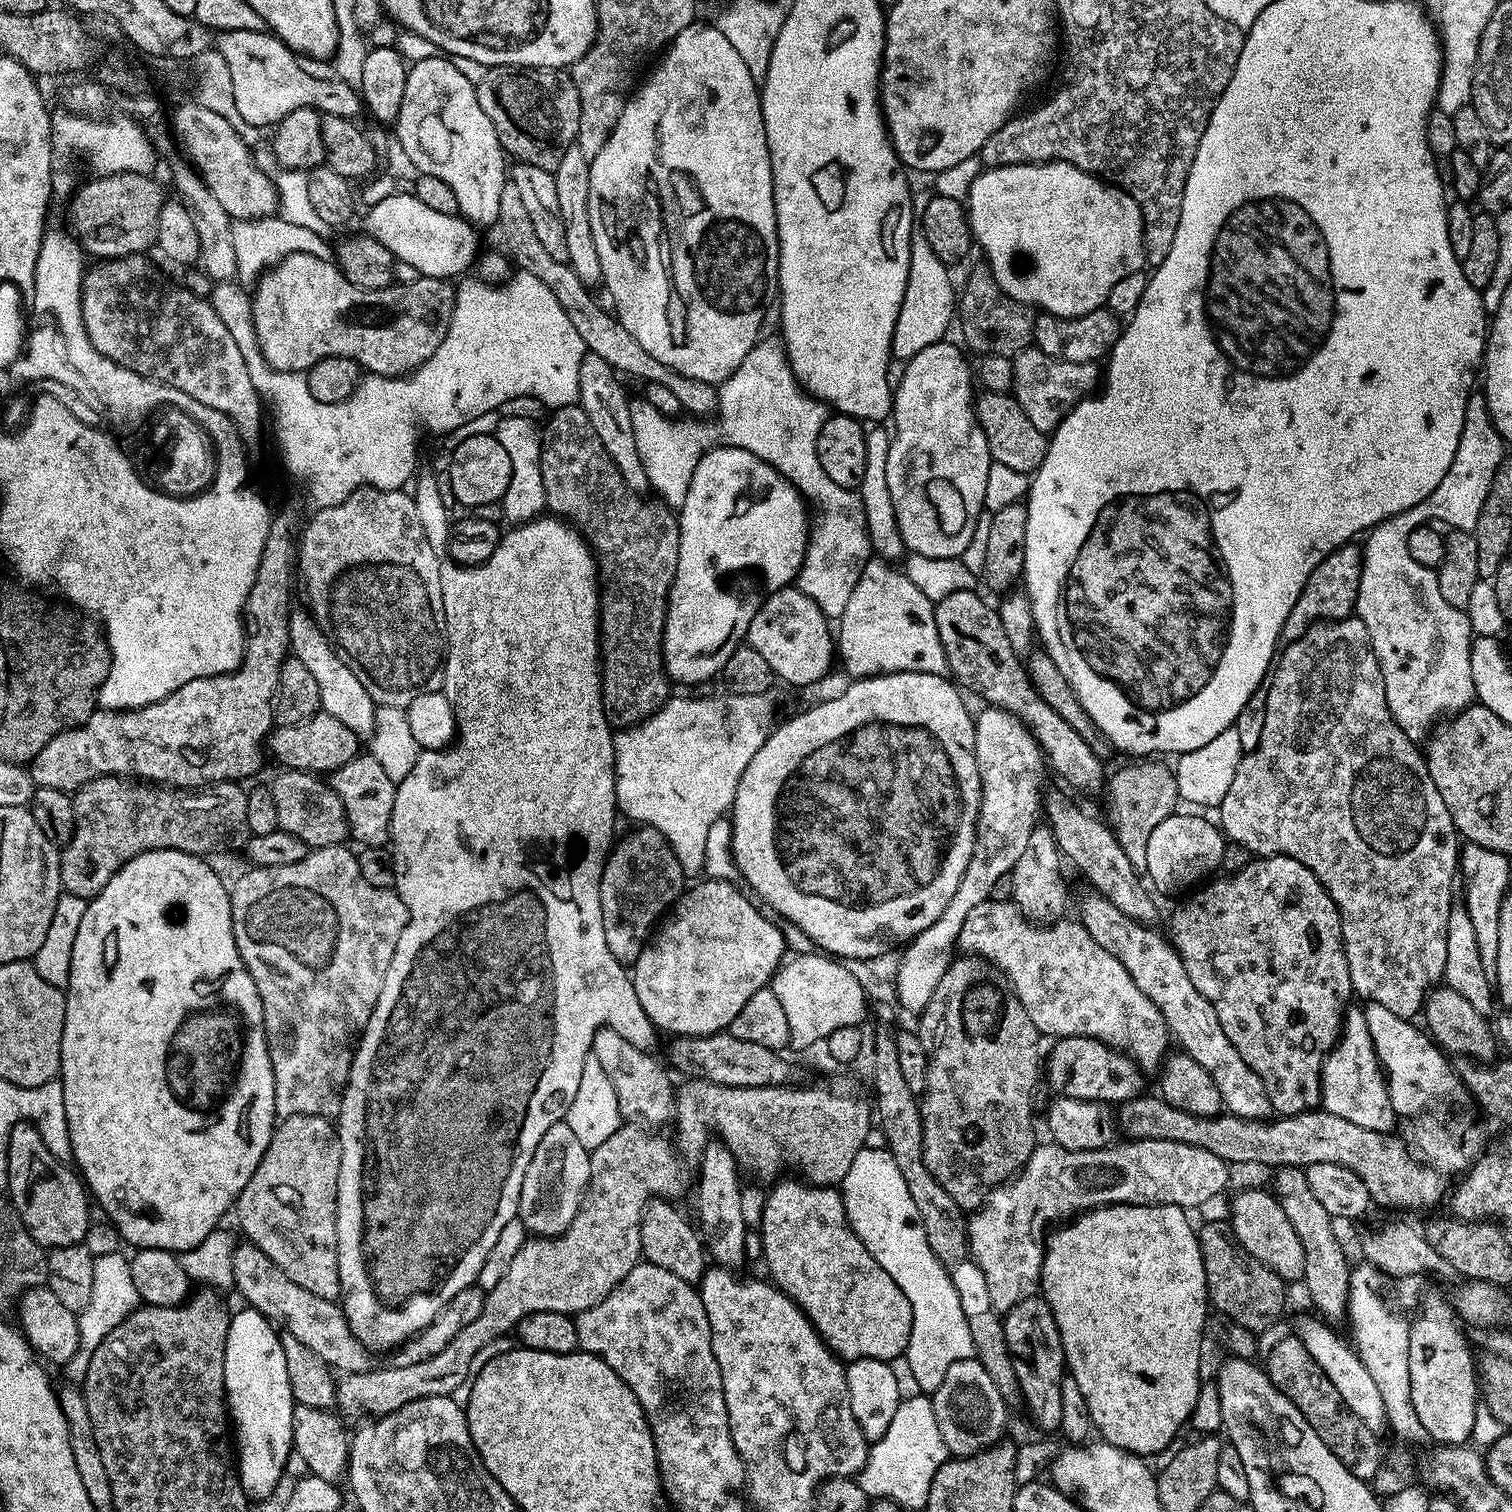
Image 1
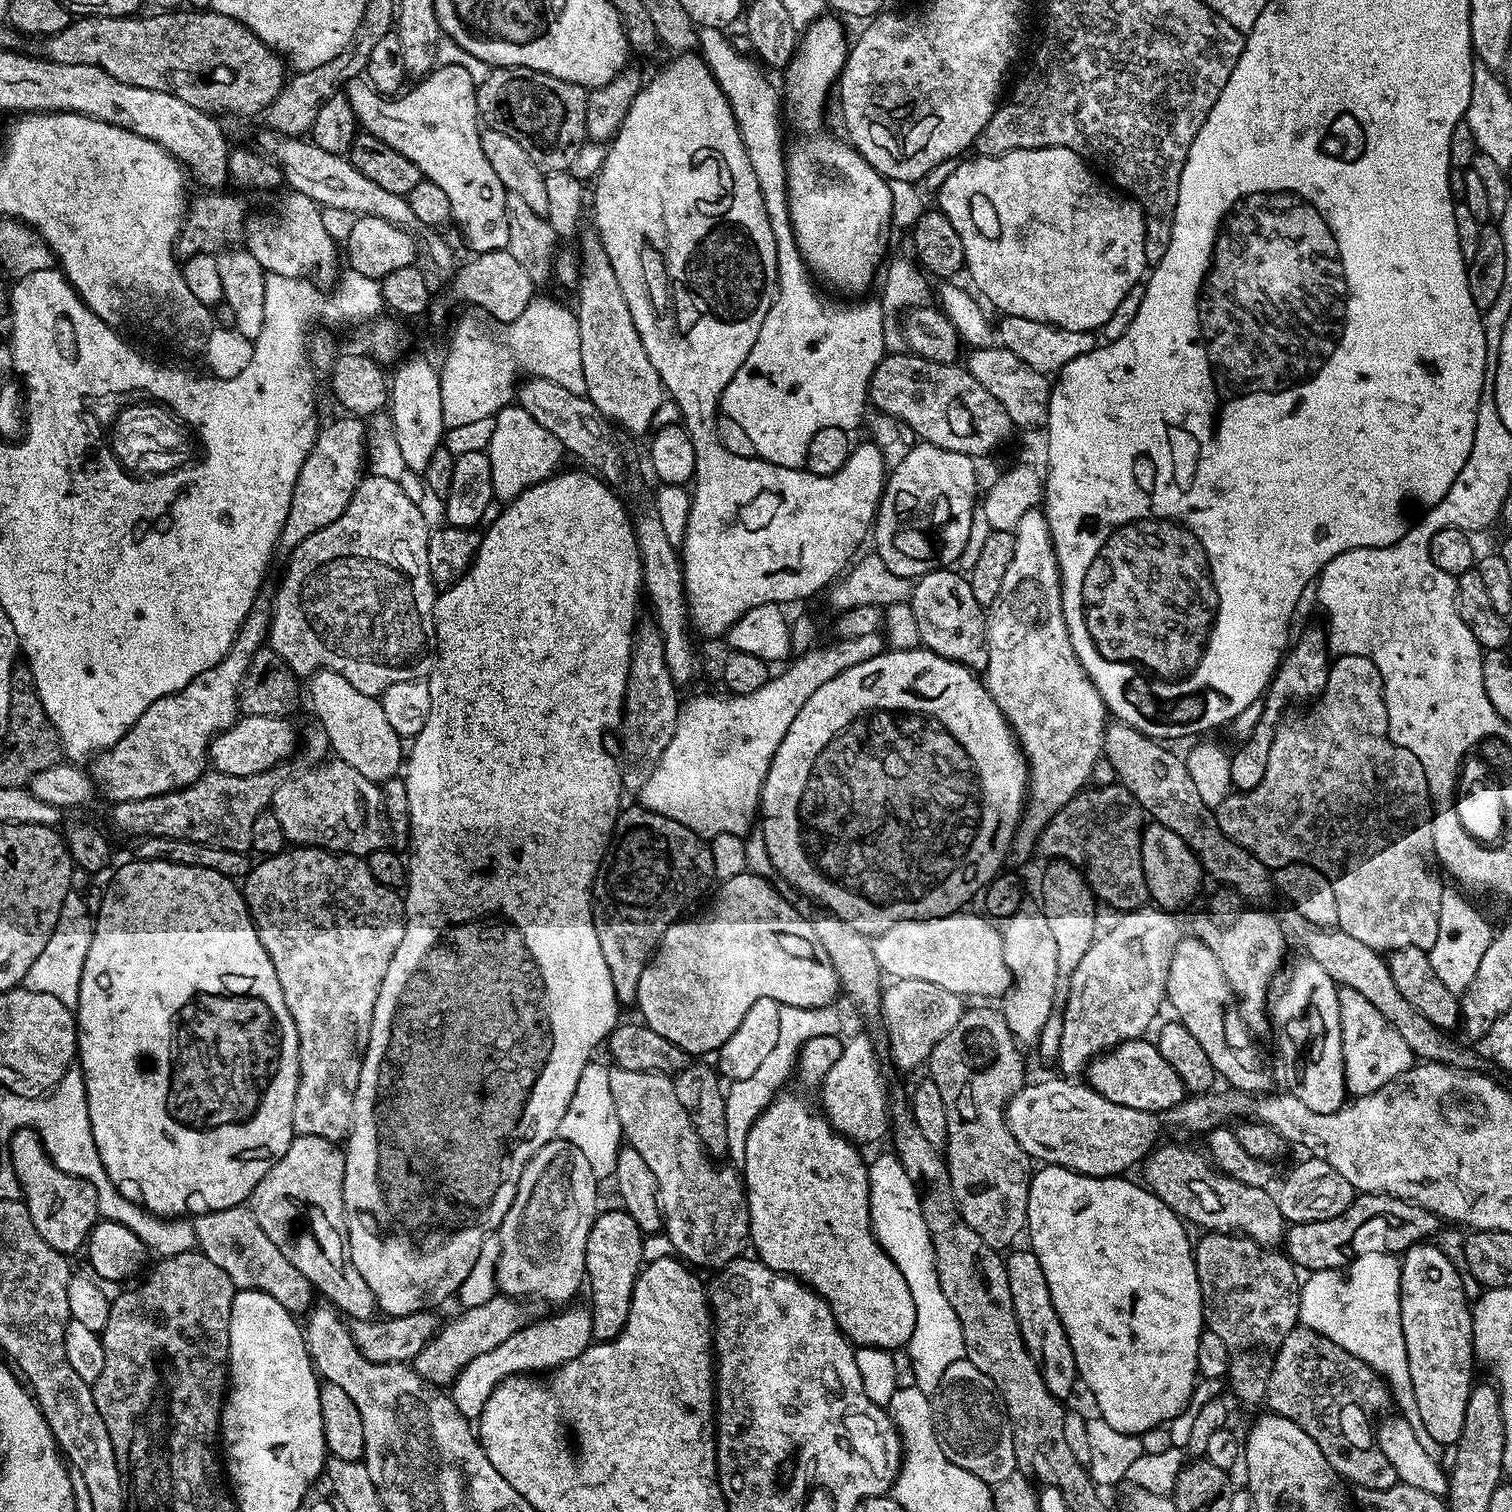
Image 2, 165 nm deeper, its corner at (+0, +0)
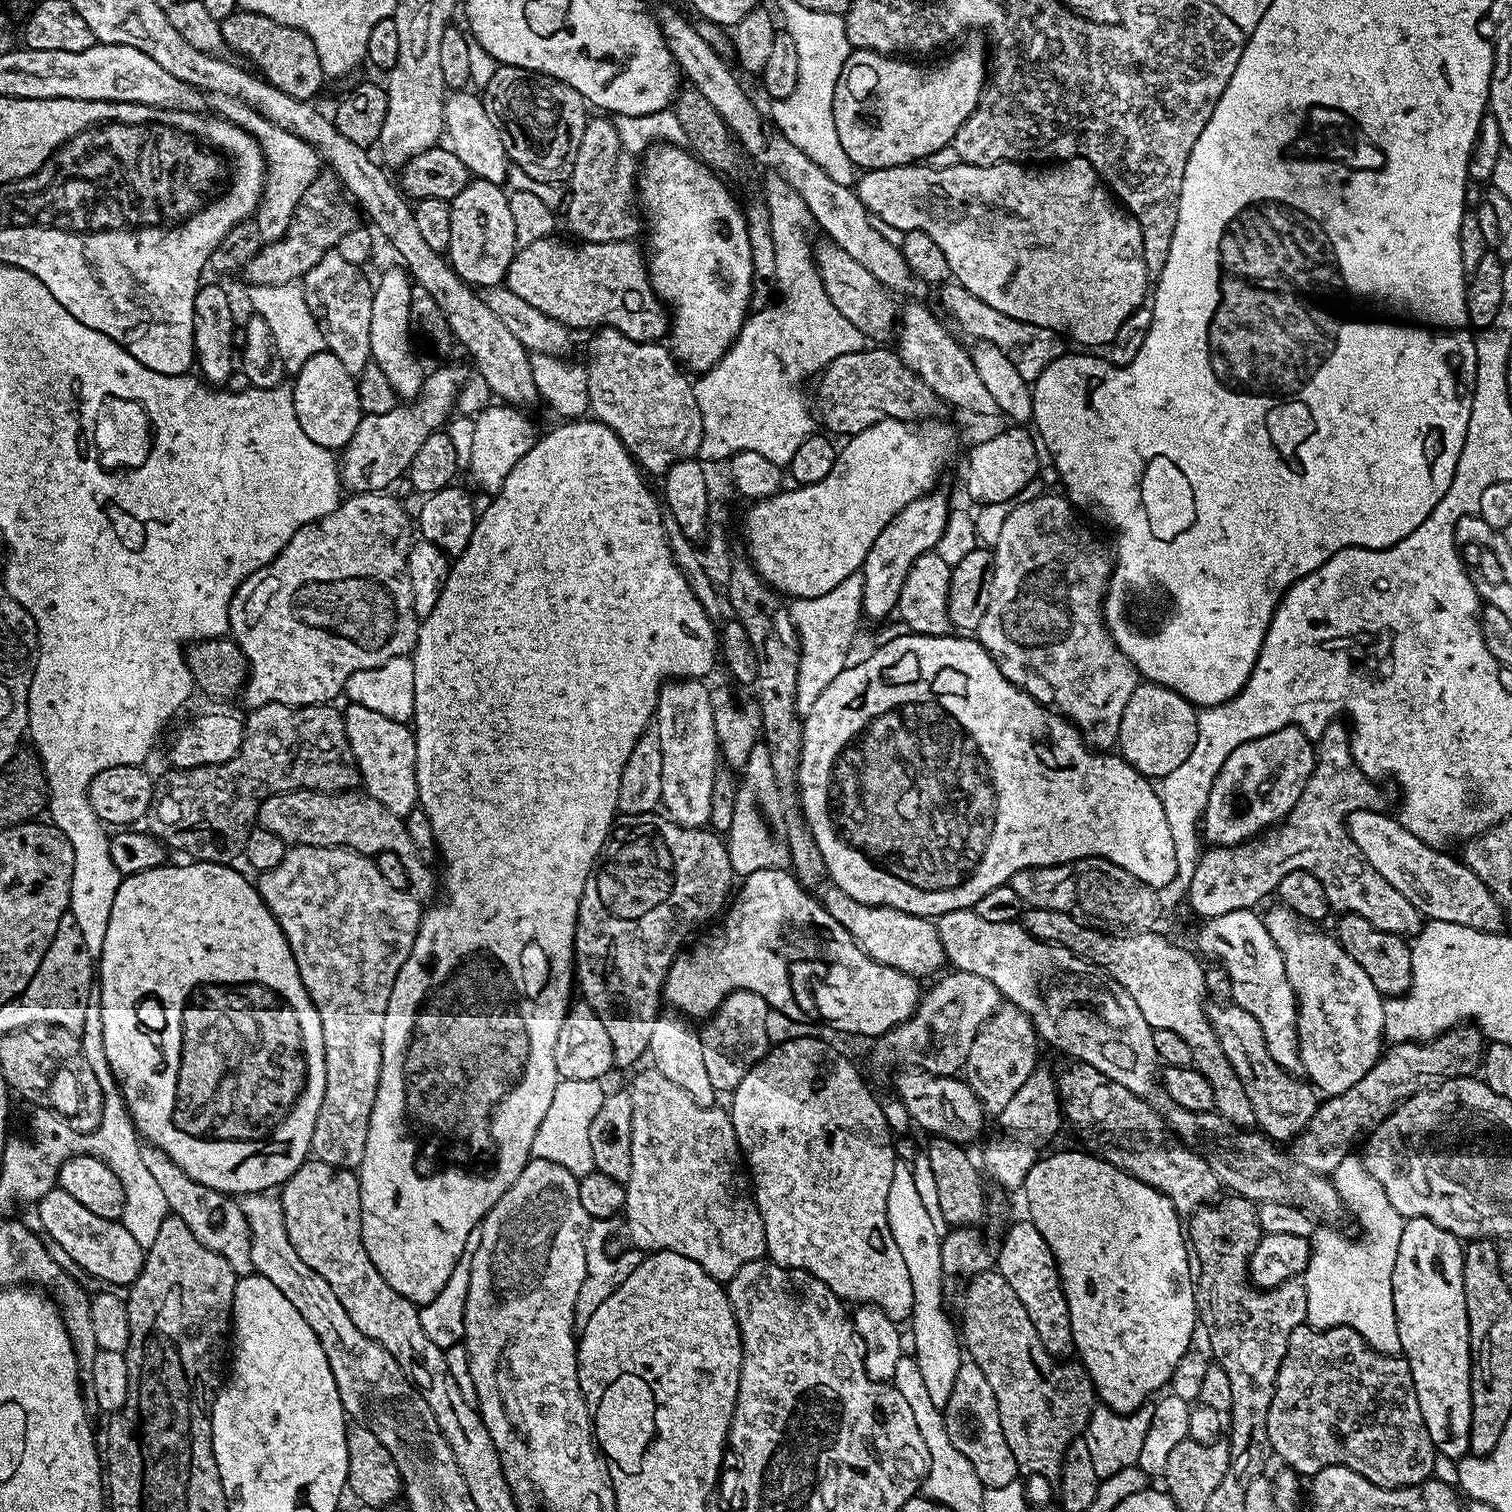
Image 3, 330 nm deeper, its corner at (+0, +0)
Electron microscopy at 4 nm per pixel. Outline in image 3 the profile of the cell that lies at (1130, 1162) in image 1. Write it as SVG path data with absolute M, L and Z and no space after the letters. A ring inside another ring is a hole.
M1475 1026L1449 1028L1444 1035L1423 1042L1408 1040L1404 1044L1392 1044L1376 1061L1376 1065L1362 1078L1358 1078L1354 1086L1350 1086L1350 1090L1319 1101L1314 1118L1310 1118L1304 1130L1291 1141L1291 1155L1299 1164L1306 1166L1306 1170L1333 1173L1338 1164L1353 1151L1352 1143L1360 1135L1363 1137L1371 1133L1404 1100L1427 1089L1433 1082L1450 1076L1473 1075L1481 1067L1485 1051L1486 1037Z

